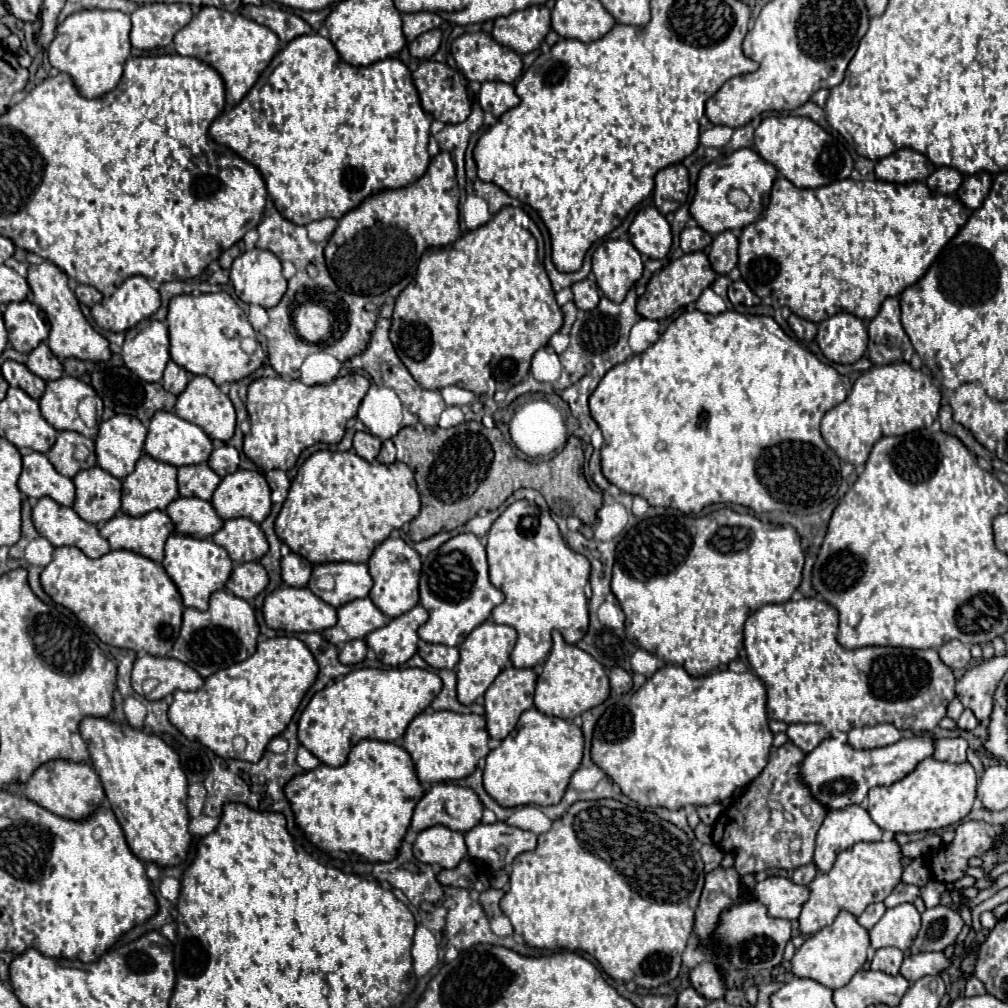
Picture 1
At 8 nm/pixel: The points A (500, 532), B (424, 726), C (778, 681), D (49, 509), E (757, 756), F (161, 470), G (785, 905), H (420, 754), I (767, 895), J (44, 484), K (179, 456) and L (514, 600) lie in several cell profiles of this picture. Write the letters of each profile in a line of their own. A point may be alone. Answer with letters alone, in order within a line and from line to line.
A L
B H
C
D
E
F
G I
J
K

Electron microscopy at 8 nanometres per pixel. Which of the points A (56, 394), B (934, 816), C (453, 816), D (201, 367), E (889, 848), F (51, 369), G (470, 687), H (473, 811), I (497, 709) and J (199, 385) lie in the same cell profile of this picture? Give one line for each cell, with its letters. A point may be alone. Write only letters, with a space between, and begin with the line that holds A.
A
B
C H
D
E
F
G
I
J

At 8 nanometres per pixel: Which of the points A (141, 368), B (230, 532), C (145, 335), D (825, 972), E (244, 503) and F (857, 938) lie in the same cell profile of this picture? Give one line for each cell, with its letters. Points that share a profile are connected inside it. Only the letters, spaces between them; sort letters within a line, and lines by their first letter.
A C
B
D F
E

